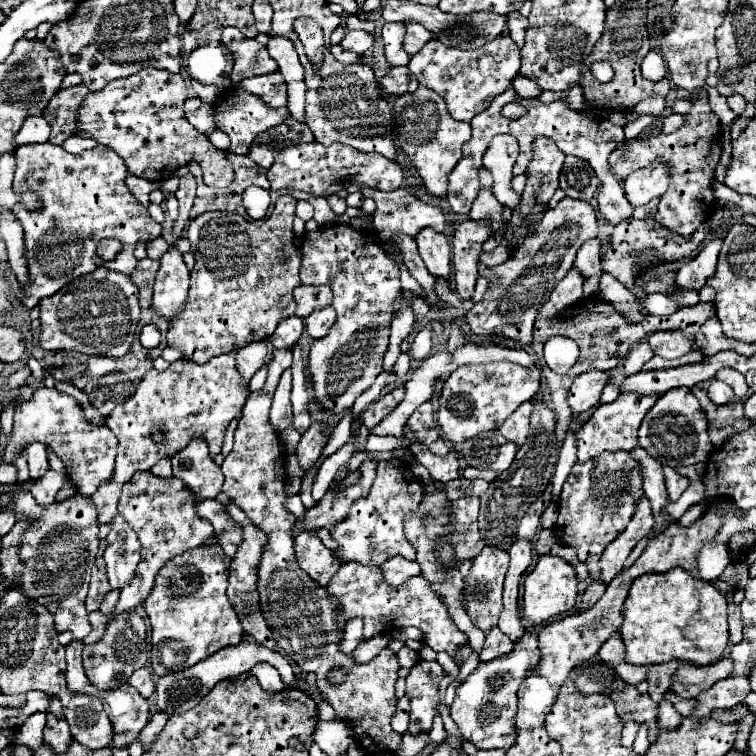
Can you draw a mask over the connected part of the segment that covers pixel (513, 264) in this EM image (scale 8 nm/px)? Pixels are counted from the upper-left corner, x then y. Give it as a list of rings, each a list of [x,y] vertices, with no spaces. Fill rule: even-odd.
[[[566,197],[558,207],[548,209],[540,225],[536,225],[536,233],[532,233],[532,237],[528,237],[506,263],[500,267],[478,265],[478,273],[488,279],[490,287],[484,293],[484,299],[466,313],[470,333],[484,337],[502,335],[506,339],[522,341],[524,347],[532,345],[532,327],[538,317],[536,309],[540,307],[540,301],[544,301],[544,297],[548,297],[558,281],[572,269],[578,249],[594,237],[598,237],[598,225],[590,203]]]

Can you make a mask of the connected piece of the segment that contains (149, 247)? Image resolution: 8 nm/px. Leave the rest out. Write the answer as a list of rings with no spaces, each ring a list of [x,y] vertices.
[[[156,237],[156,239],[146,243],[146,253],[150,259],[160,259],[168,249],[170,249],[170,245],[164,237]]]

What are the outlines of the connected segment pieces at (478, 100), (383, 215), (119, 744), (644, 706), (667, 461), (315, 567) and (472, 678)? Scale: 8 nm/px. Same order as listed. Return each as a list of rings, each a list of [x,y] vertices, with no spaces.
[[[500,35],[496,41],[490,41],[474,51],[446,47],[444,43],[432,39],[416,55],[412,55],[408,69],[418,77],[420,85],[444,97],[452,117],[470,123],[472,117],[488,109],[496,95],[512,85],[514,75],[520,71],[520,47],[508,35]]]
[[[406,189],[386,193],[386,199],[376,201],[376,205],[378,209],[374,213],[374,231],[382,241],[388,241],[394,233],[416,237],[420,229],[426,227],[444,231],[444,213],[438,207],[422,203]]]
[[[128,683],[110,691],[110,697],[106,697],[106,711],[114,729],[110,747],[116,749],[128,747],[150,721],[148,701],[142,699],[140,693],[136,693],[136,689],[132,689]]]
[[[626,685],[624,691],[610,693],[610,699],[614,701],[616,713],[622,719],[622,723],[634,721],[634,723],[646,725],[648,741],[650,743],[656,741],[662,727],[658,725],[658,703],[654,703],[648,693],[638,693],[636,687]]]
[[[670,389],[668,393],[664,393],[648,411],[648,417],[644,417],[644,425],[638,431],[638,441],[650,457],[670,467],[708,461],[712,449],[706,413],[702,411],[698,399],[692,395],[690,389]]]
[[[300,533],[300,537],[294,539],[294,553],[300,569],[324,587],[342,565],[334,551],[330,551],[316,533]]]
[[[526,633],[522,641],[516,643],[508,657],[498,657],[496,661],[480,663],[474,673],[456,685],[456,697],[450,707],[450,717],[458,725],[462,739],[476,745],[476,749],[510,749],[516,741],[516,693],[530,669],[540,661],[536,633]]]

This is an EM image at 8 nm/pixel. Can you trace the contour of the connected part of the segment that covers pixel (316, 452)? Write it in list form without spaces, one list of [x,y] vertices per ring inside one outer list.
[[[314,423],[302,435],[302,439],[296,447],[296,457],[298,457],[298,463],[304,469],[304,473],[308,473],[316,465],[318,457],[322,455],[322,447],[326,445],[326,441],[328,441],[328,433],[326,433],[326,427],[320,423]]]

